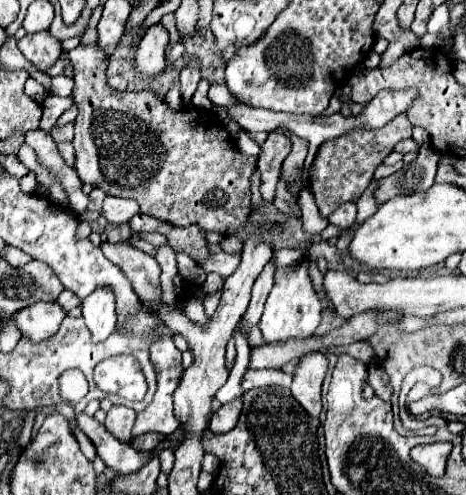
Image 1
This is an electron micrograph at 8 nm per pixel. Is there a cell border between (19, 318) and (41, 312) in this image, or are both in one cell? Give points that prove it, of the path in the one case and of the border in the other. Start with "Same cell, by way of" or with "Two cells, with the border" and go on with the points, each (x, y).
Same cell, by way of (30, 326)

